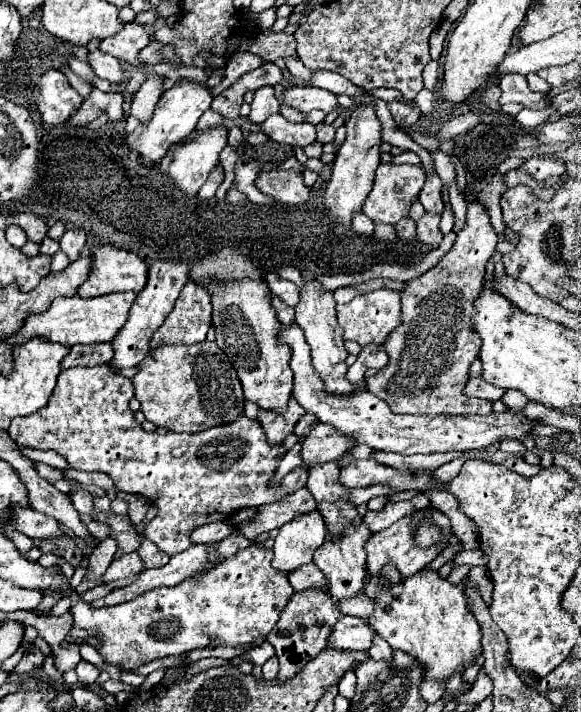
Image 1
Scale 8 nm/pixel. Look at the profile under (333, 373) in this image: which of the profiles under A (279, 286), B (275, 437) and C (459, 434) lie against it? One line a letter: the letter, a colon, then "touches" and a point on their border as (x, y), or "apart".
A: touches (299, 299)
B: apart
C: touches (314, 367)

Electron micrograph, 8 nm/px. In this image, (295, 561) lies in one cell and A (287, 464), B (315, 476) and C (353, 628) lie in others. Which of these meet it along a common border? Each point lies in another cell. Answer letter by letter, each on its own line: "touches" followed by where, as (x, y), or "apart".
A: apart
B: touches (324, 523)
C: apart

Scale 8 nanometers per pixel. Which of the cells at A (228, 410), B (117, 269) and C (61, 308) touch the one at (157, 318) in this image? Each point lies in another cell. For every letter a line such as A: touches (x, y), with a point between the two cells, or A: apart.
A: touches (145, 357)
B: touches (146, 280)
C: touches (126, 318)

